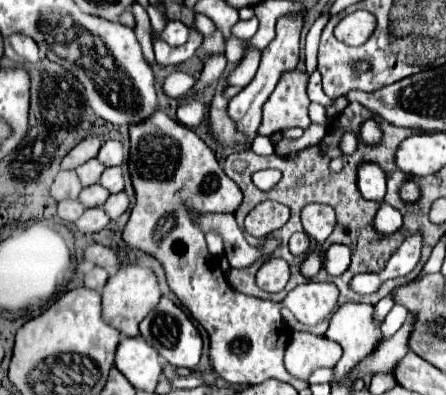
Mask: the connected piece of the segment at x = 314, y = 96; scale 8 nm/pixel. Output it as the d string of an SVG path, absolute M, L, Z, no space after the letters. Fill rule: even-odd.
M318 69L310 75L310 81L308 81L308 97L310 97L310 101L320 103L322 107L332 105L332 99L322 91L322 79L320 79L320 71Z

